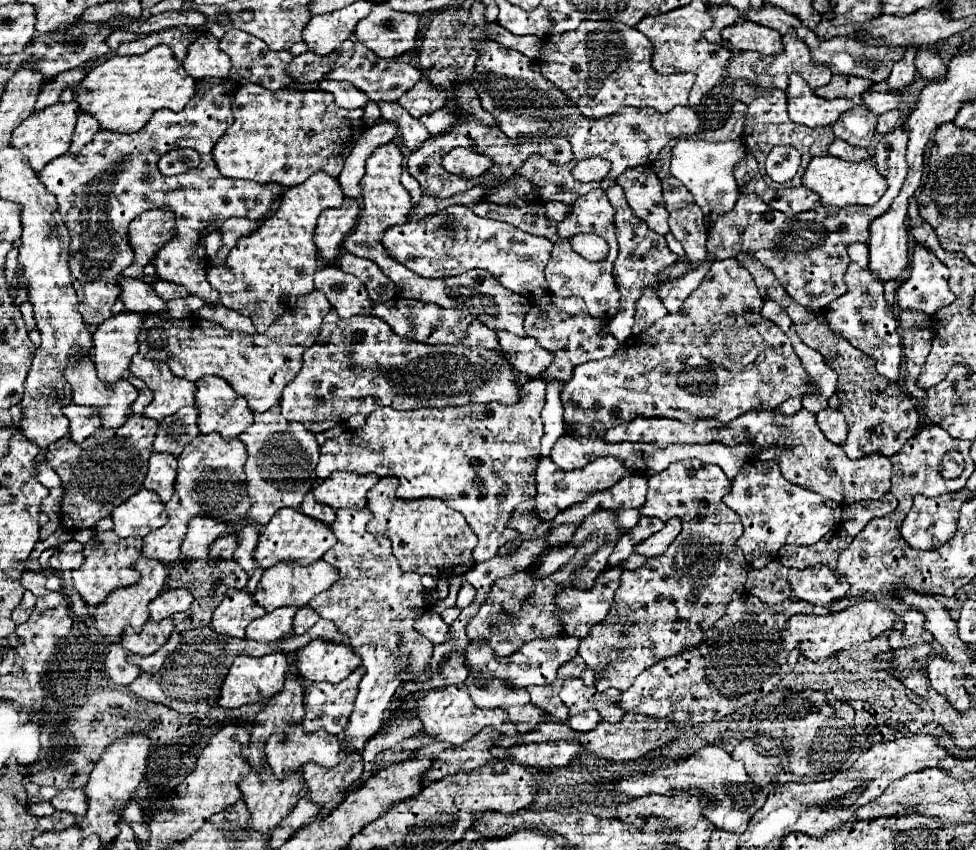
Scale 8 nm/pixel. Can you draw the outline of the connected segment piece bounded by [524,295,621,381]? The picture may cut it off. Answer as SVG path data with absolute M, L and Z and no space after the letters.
M547 295L545 299L537 301L524 318L524 329L527 335L535 337L537 343L549 351L555 353L555 361L549 365L549 369L541 375L545 379L561 379L567 381L571 377L571 371L575 365L587 363L591 359L603 359L613 355L621 343L611 337L607 325L595 317L591 317L585 309L583 299L571 297L571 299L559 299L553 295Z

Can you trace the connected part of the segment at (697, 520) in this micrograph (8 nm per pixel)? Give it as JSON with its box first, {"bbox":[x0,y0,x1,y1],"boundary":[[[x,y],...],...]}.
{"bbox":[579,459,751,691],"boundary":[[[699,459],[671,463],[665,471],[649,477],[647,501],[639,509],[639,513],[659,517],[663,521],[677,515],[683,521],[683,531],[669,545],[663,557],[651,557],[645,569],[641,567],[635,571],[623,571],[621,585],[615,591],[613,609],[603,623],[605,629],[591,629],[591,633],[585,639],[581,639],[579,655],[583,657],[583,661],[591,669],[603,671],[597,683],[599,691],[605,691],[609,687],[625,691],[647,667],[655,665],[657,661],[669,655],[681,653],[685,647],[699,645],[703,641],[703,633],[709,627],[713,627],[713,623],[725,613],[727,605],[733,599],[743,597],[745,577],[751,567],[749,563],[745,563],[743,553],[739,553],[739,547],[735,545],[743,533],[743,525],[739,521],[739,515],[723,503],[723,495],[727,495],[729,491],[731,481],[727,481],[727,475],[717,465],[707,465]]]}

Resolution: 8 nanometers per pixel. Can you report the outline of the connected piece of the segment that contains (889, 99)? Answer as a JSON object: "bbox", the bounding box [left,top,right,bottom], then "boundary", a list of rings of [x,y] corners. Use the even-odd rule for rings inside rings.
{"bbox":[863,93,901,115],"boundary":[[[863,93],[863,103],[867,105],[869,111],[883,115],[891,109],[897,109],[901,105],[901,95],[899,93]]]}

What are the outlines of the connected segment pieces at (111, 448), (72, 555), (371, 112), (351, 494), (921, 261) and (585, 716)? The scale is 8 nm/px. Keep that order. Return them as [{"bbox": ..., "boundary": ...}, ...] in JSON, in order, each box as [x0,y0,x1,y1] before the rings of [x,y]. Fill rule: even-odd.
[{"bbox":[47,415,157,533],"boundary":[[[129,415],[127,423],[117,431],[91,435],[83,443],[73,443],[63,437],[47,449],[47,465],[61,477],[65,487],[65,497],[61,501],[61,527],[65,531],[75,533],[93,527],[143,487],[157,427],[157,421],[143,415]]]},{"bbox":[49,552,84,571],"boundary":[[[57,552],[51,559],[49,565],[55,571],[75,570],[84,562],[84,556],[81,552]]]},{"bbox":[363,101,381,128],"boundary":[[[369,101],[364,107],[363,123],[364,126],[369,128],[375,125],[381,118],[379,106],[376,102]]]},{"bbox":[313,473,379,509],"boundary":[[[331,473],[319,485],[315,485],[313,493],[319,503],[331,505],[333,509],[365,509],[367,493],[379,481],[373,473],[357,475],[357,473]]]},{"bbox":[897,245,949,315],"boundary":[[[915,245],[913,253],[911,253],[911,263],[909,263],[909,277],[899,285],[897,289],[897,303],[903,309],[921,309],[927,315],[933,315],[939,307],[947,305],[941,303],[941,295],[949,291],[947,287],[947,279],[949,279],[949,271],[947,267],[933,257],[933,253],[929,249],[925,249],[923,245]]]},{"bbox":[567,711,601,731],"boundary":[[[587,711],[587,713],[579,713],[579,715],[573,715],[571,719],[567,719],[567,725],[575,731],[589,731],[597,725],[597,721],[601,721],[599,713],[597,711]]]}]

